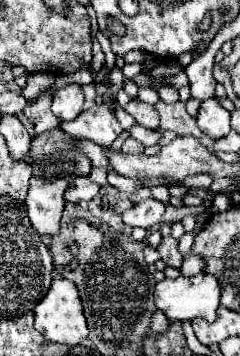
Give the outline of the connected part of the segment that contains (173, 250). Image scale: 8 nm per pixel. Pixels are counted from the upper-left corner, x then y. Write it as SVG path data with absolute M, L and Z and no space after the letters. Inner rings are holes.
M163 238L163 242L159 244L157 252L161 254L161 260L167 264L167 266L180 269L181 262L183 262L183 254L179 252L179 242L175 238Z

